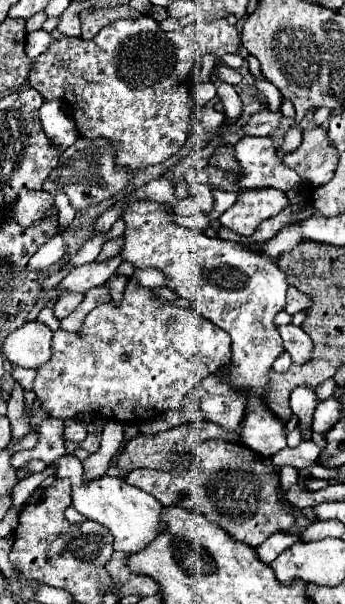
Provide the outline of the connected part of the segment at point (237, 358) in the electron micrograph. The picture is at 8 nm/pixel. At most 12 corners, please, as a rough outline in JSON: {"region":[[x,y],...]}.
{"region":[[134,200],[122,260],[226,330],[242,444],[286,448],[264,392],[284,354],[276,260]]}

